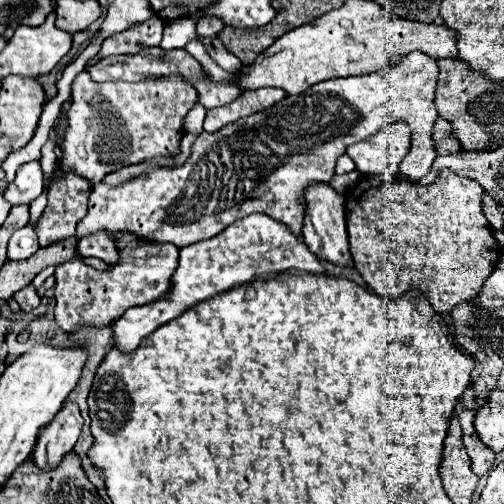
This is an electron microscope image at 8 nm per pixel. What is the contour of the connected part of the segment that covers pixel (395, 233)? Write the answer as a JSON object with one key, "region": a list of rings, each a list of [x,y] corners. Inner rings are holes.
{"region":[[[442,170],[430,186],[420,186],[418,182],[410,182],[402,176],[364,176],[344,194],[350,252],[356,270],[376,294],[388,300],[400,298],[406,290],[410,290],[410,286],[420,290],[436,314],[448,314],[458,302],[474,300],[500,256],[500,246],[492,236],[486,216],[482,214],[482,194],[484,190],[478,182],[456,176],[450,170]]]}

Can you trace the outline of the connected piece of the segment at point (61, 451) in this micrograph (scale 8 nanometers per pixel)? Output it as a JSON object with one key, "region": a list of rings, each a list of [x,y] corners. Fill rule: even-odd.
{"region":[[[64,402],[62,410],[54,416],[54,420],[42,428],[40,438],[34,448],[34,462],[42,470],[52,470],[60,466],[60,460],[68,452],[72,452],[82,428],[82,416],[78,406],[72,402]]]}

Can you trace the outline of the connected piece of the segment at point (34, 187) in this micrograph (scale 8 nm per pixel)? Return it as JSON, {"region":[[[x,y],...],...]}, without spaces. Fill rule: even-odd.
{"region":[[[40,160],[22,164],[16,172],[16,180],[6,188],[4,198],[10,204],[30,204],[42,194],[42,168]]]}

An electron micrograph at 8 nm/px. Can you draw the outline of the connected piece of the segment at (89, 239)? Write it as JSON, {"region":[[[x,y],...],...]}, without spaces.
{"region":[[[104,230],[80,239],[76,249],[82,257],[96,257],[106,263],[117,263],[119,261],[116,247]]]}

